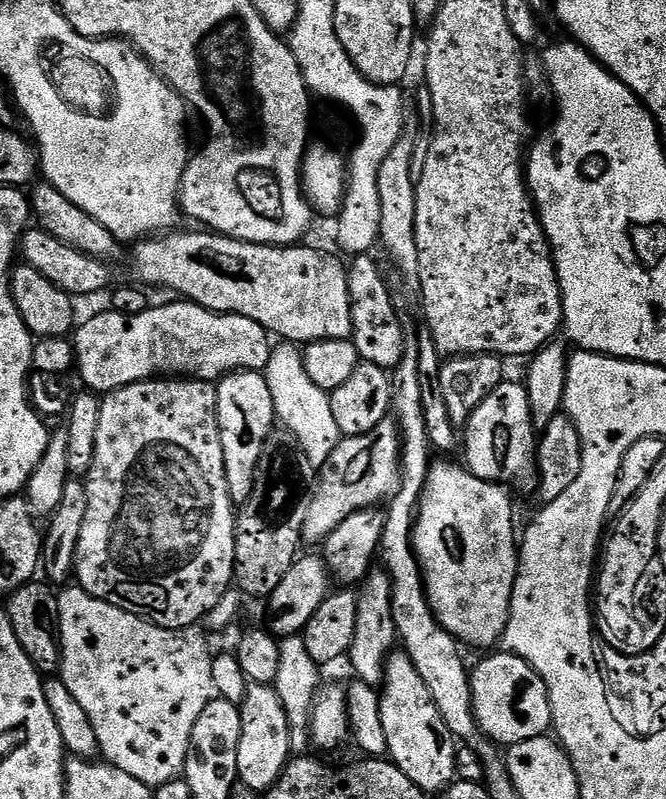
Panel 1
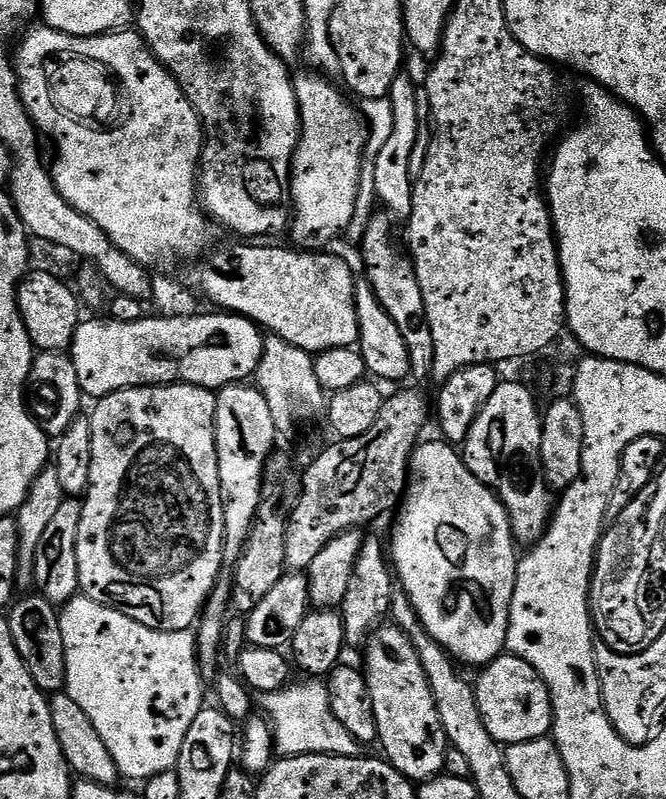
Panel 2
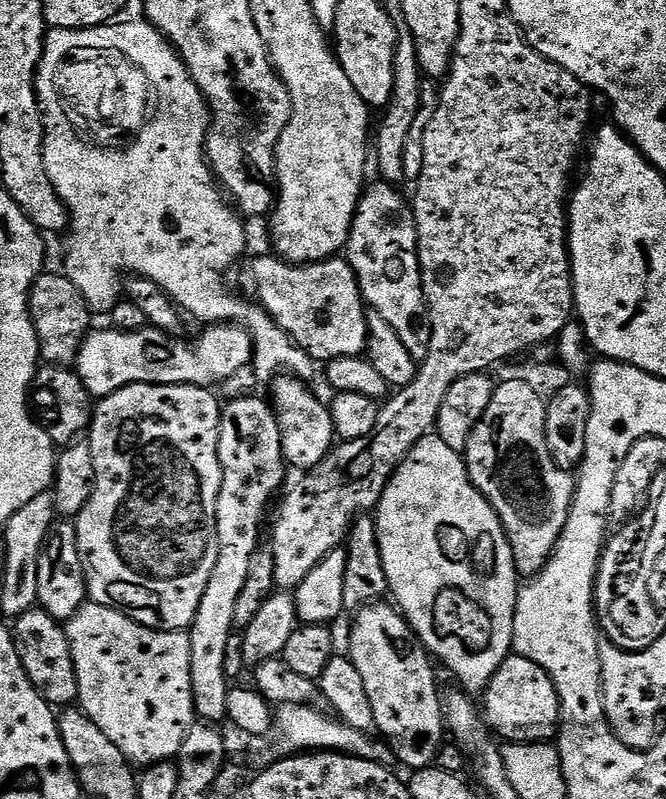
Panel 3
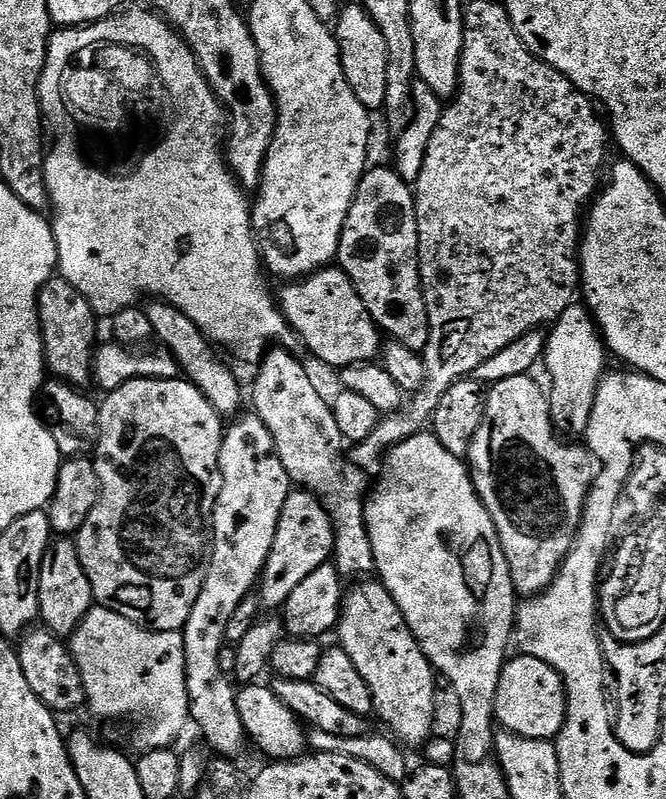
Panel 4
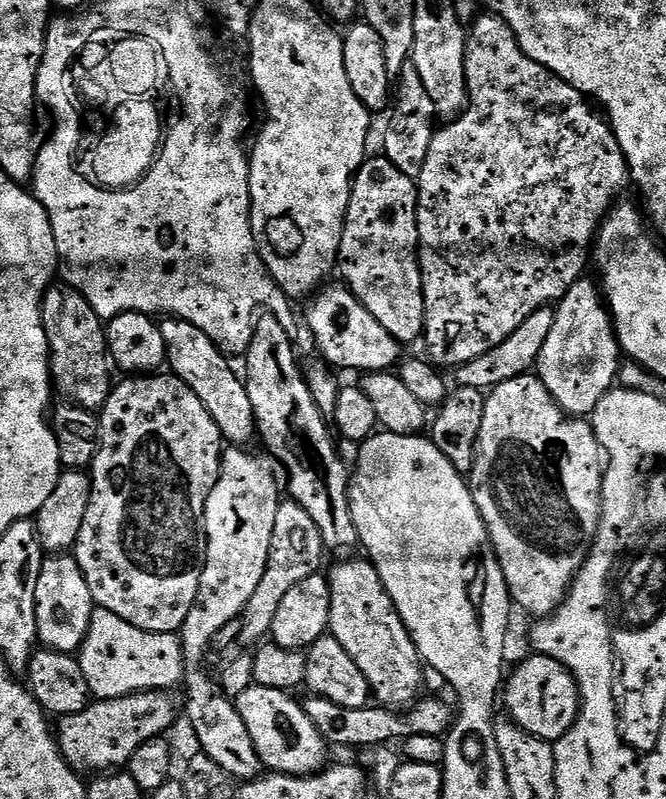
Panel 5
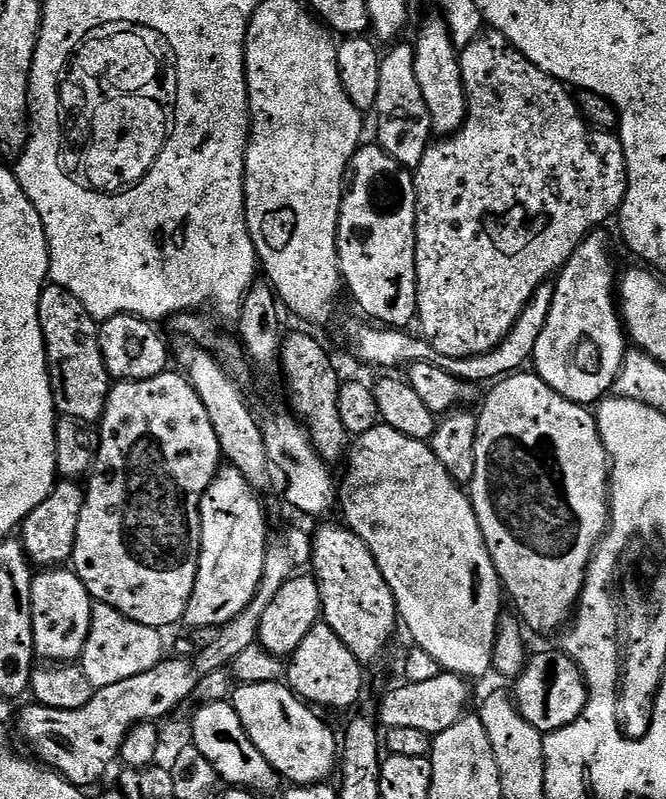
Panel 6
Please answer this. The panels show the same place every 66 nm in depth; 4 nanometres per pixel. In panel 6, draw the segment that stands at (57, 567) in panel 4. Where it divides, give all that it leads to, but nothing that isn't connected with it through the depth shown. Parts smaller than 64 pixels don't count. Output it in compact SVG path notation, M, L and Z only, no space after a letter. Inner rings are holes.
M67 567L40 570L32 577L32 629L37 657L44 662L76 662L84 654L92 621L92 595Z

